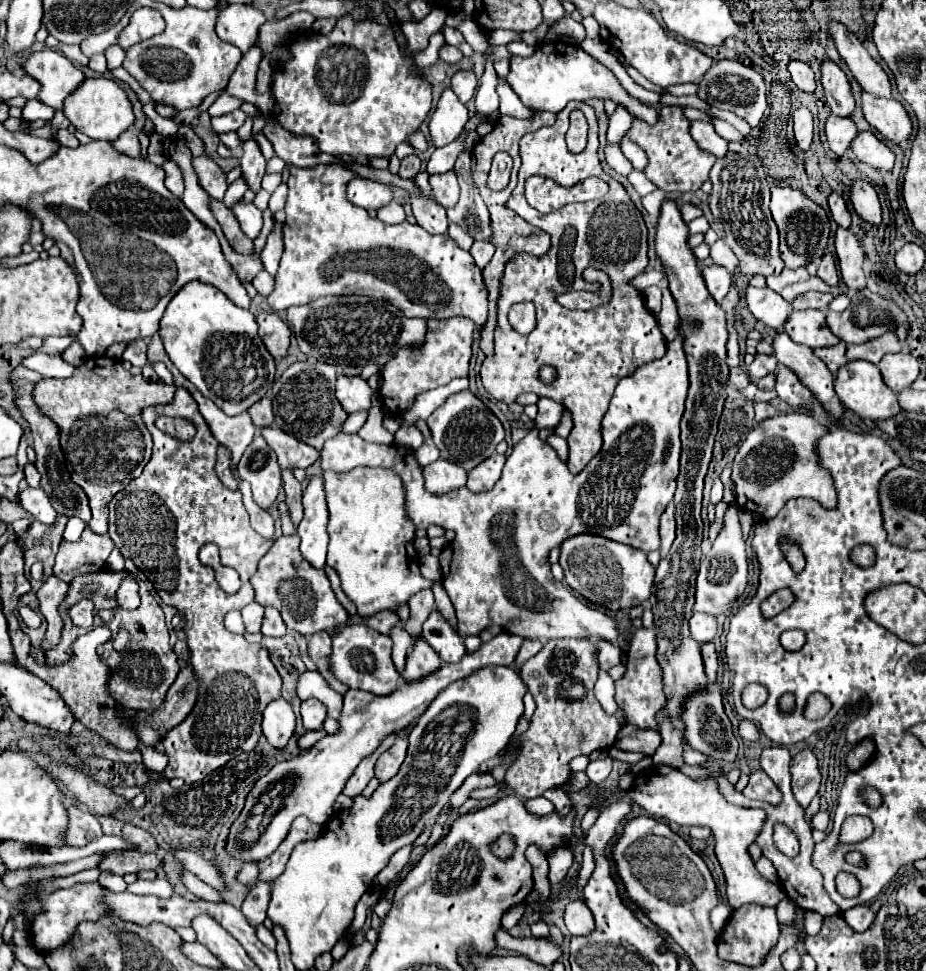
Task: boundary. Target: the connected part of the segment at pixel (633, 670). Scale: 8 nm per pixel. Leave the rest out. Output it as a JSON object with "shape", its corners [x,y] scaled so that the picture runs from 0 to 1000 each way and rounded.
{"shape":[[[695,646],[688,648],[680,659],[677,670],[677,684],[674,696],[664,702],[664,721],[673,731],[679,746],[688,746],[690,750],[710,750],[708,734],[718,729],[718,717],[716,717],[715,690],[707,678],[710,671],[708,654],[704,648]]]}

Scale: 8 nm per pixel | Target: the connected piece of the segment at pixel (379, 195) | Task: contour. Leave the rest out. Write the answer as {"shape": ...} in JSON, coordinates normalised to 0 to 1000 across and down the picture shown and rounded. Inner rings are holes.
{"shape":[[[383,181],[375,189],[375,206],[394,216],[409,216],[424,206],[424,200],[422,194],[411,187]]]}

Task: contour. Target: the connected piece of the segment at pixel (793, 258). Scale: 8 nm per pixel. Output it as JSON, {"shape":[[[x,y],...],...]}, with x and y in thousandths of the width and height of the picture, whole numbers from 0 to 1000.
{"shape":[[[835,192],[833,194],[833,220],[837,231],[841,233],[841,245],[843,245],[843,266],[848,274],[852,276],[863,276],[871,274],[874,270],[884,270],[891,255],[893,255],[893,245],[895,245],[895,225],[893,218],[874,206],[865,196],[861,194],[843,194]]]}

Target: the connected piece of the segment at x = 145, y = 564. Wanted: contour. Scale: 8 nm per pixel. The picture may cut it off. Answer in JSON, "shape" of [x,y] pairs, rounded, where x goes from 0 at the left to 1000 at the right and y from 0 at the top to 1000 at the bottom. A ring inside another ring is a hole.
{"shape":[[[191,400],[185,416],[157,420],[154,433],[167,455],[165,470],[154,488],[120,515],[118,552],[133,575],[139,575],[159,593],[174,618],[200,634],[206,684],[211,696],[217,700],[217,709],[208,733],[176,758],[174,772],[183,779],[180,801],[198,801],[200,807],[208,807],[249,781],[273,772],[282,760],[286,727],[303,719],[303,696],[284,663],[269,663],[260,653],[245,651],[241,645],[241,634],[247,628],[262,628],[273,620],[269,595],[295,556],[286,556],[269,542],[260,507],[249,507],[234,494],[230,480],[237,457],[230,453],[213,414],[200,400]],[[170,428],[198,428],[211,437],[213,447],[204,455],[189,453],[170,443]],[[224,558],[237,562],[241,583],[258,589],[258,610],[241,610],[232,599],[232,587],[215,579],[215,564]]]}

